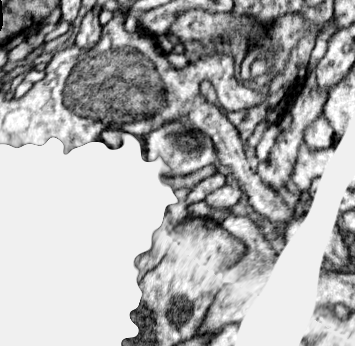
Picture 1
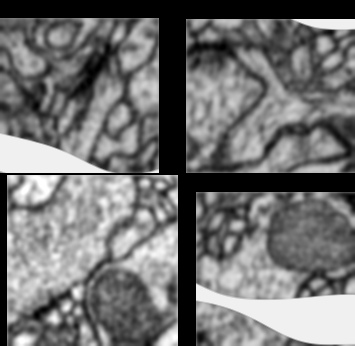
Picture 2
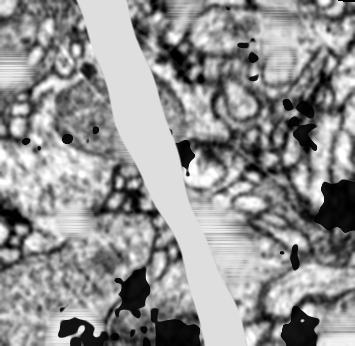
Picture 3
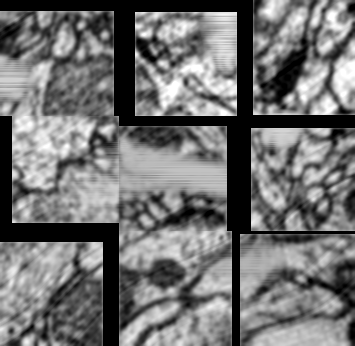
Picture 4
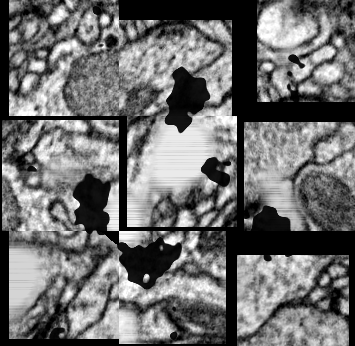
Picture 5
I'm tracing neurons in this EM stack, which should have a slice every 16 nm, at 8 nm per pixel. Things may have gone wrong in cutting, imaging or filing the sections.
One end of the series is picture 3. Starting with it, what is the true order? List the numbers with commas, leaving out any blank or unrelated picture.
3, 5, 2, 1, 4

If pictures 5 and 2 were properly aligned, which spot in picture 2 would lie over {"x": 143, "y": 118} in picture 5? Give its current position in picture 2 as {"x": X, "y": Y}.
{"x": 82, "y": 90}

